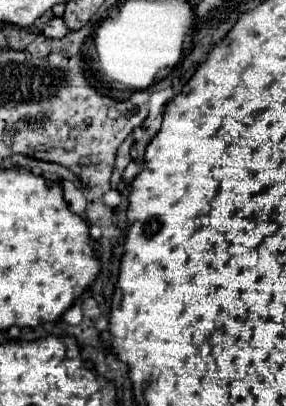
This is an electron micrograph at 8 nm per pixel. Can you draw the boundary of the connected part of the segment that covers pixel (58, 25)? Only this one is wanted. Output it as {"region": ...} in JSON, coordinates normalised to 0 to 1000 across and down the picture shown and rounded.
{"region":[[[178,44],[178,54],[150,69],[150,84],[164,94],[220,94],[234,79],[241,79],[241,69],[227,64],[220,44]]]}

